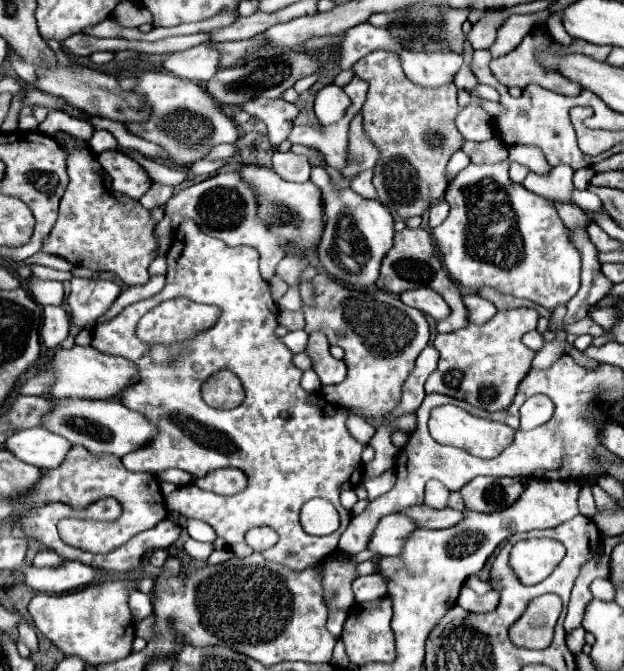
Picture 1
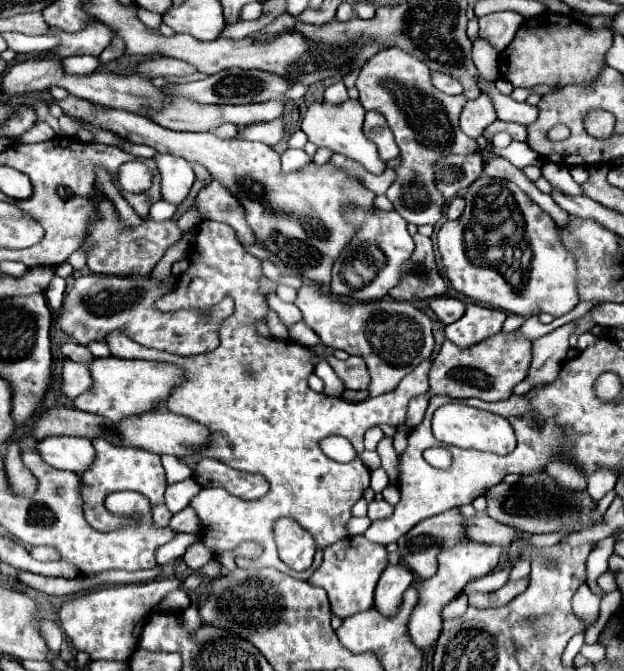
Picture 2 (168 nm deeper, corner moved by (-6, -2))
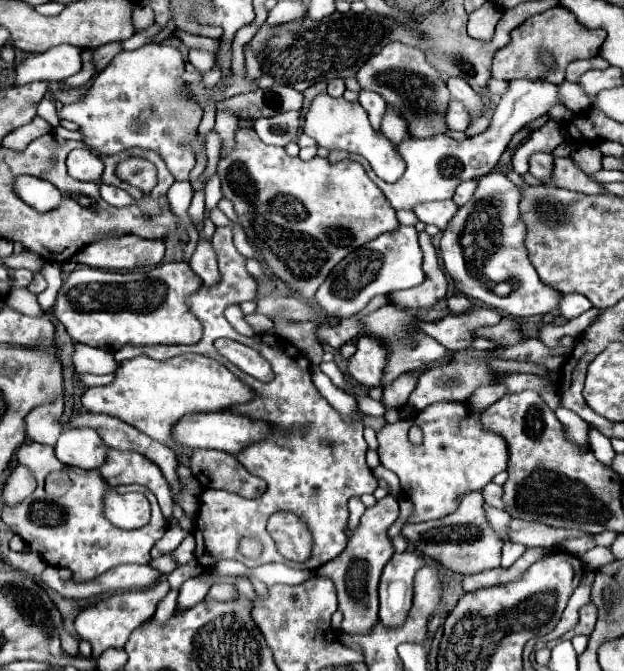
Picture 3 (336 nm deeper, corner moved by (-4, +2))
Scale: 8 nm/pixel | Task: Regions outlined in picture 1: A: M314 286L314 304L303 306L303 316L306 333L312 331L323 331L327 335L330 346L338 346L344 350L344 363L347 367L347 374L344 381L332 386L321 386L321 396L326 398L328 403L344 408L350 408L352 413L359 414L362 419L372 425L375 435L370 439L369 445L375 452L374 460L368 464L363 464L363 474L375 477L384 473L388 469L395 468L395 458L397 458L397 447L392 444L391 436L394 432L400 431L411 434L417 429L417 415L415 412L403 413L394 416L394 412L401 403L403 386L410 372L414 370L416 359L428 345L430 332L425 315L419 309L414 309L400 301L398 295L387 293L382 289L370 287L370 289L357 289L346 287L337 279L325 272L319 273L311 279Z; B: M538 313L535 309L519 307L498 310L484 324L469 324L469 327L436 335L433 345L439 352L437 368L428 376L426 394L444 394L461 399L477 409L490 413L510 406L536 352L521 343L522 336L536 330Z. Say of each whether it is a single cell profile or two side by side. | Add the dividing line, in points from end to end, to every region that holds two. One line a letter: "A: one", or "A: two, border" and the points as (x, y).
A: one
B: one

